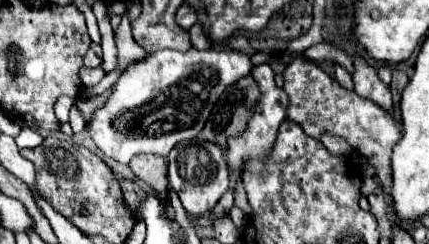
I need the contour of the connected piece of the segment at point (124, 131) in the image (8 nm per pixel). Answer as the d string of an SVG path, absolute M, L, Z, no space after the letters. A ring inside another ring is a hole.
M163 49L153 55L145 55L143 59L129 65L129 69L119 77L113 85L113 93L109 95L103 109L95 113L89 123L89 133L95 145L111 159L119 163L129 163L139 153L153 153L159 157L167 157L169 151L185 139L193 139L201 133L215 101L225 91L225 87L233 85L237 79L249 75L253 69L251 57L243 51L215 51L215 49L195 49L189 51L171 51Z

